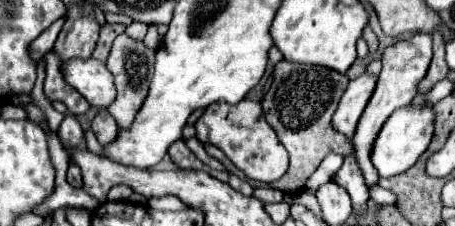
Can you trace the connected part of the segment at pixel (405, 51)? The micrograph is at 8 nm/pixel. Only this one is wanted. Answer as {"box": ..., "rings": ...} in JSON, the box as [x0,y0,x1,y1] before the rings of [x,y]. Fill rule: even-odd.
{"box":[353,35,433,187],"rings":[[[415,35],[411,41],[397,41],[395,45],[387,47],[383,53],[383,71],[379,75],[377,81],[377,89],[373,93],[373,97],[369,99],[359,123],[357,123],[357,131],[353,137],[353,145],[355,145],[355,157],[359,163],[359,169],[365,177],[365,185],[373,187],[379,183],[379,173],[371,163],[371,151],[373,151],[373,143],[383,127],[383,123],[389,119],[389,115],[395,109],[401,109],[405,105],[409,105],[413,101],[413,97],[417,95],[417,83],[425,77],[429,63],[431,63],[433,51],[431,51],[431,35]]]}

